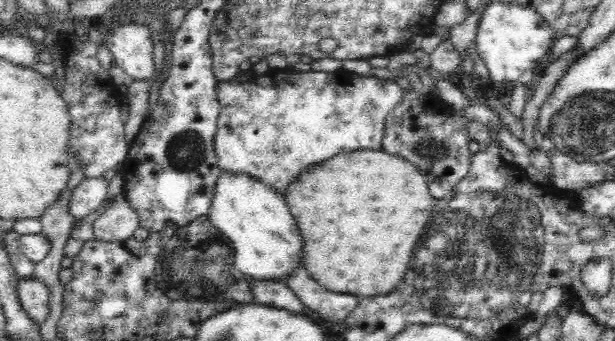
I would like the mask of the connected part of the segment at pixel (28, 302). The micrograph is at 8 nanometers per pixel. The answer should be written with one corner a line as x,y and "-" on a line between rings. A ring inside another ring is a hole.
34,277
19,278
16,283
16,299
20,302
20,309
37,324
46,321
48,317
49,297
46,284

